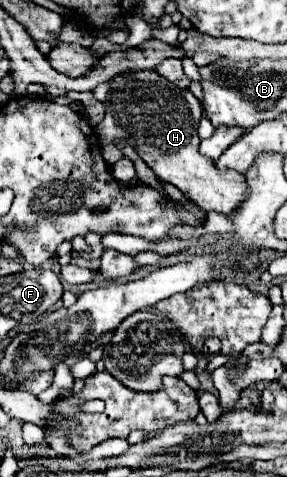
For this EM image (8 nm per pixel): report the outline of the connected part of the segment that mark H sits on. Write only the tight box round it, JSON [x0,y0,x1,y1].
[96,71,248,215]

